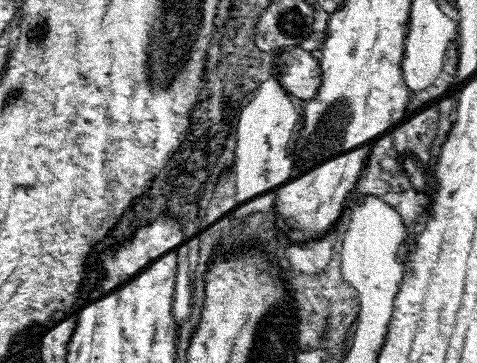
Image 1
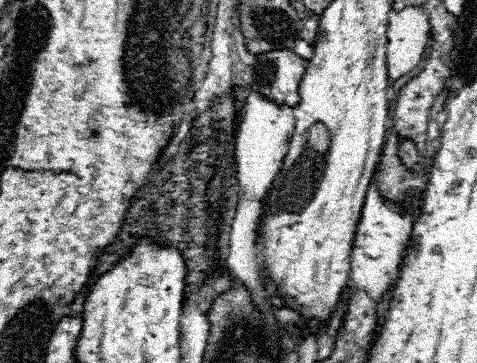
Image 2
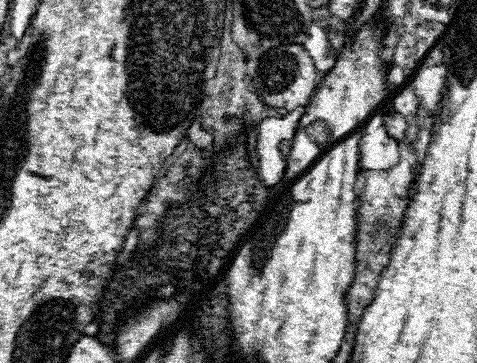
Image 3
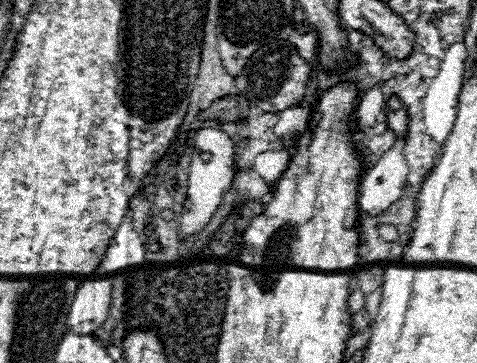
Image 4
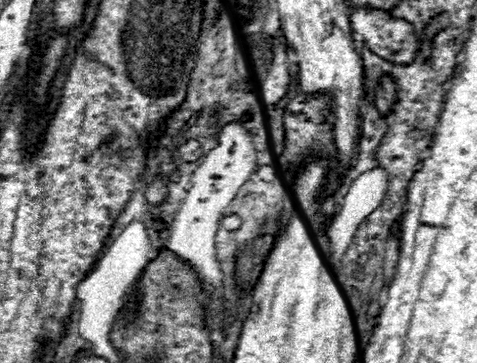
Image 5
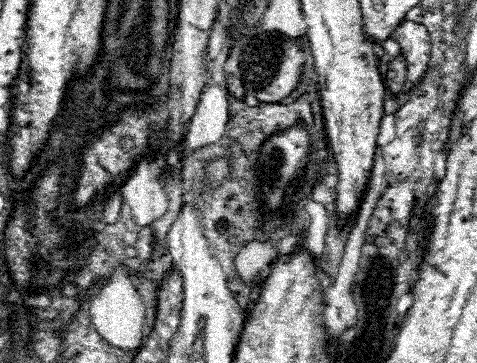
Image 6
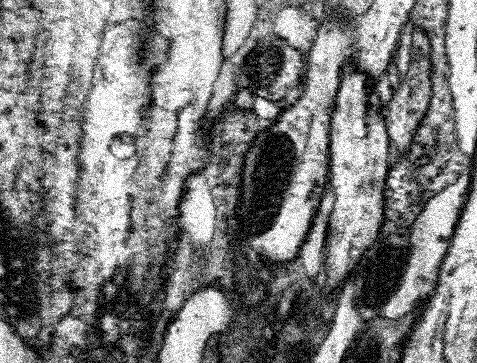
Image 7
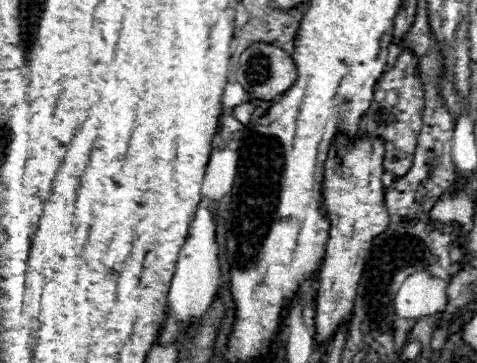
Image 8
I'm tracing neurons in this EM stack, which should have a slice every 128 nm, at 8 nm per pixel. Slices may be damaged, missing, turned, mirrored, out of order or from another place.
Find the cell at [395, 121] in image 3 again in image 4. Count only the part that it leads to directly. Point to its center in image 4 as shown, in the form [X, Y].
[398, 116]

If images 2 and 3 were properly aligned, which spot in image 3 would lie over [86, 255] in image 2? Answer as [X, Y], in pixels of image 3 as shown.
[100, 264]

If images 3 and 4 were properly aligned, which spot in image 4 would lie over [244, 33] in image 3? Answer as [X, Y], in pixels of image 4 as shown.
[234, 36]

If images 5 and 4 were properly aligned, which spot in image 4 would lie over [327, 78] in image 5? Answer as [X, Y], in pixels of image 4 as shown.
[341, 83]

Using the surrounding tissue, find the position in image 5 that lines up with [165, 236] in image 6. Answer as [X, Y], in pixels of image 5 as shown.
[174, 233]

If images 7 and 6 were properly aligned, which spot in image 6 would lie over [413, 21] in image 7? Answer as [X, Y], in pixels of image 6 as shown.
[410, 26]

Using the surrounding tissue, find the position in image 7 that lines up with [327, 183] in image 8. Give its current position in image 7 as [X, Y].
[330, 185]

